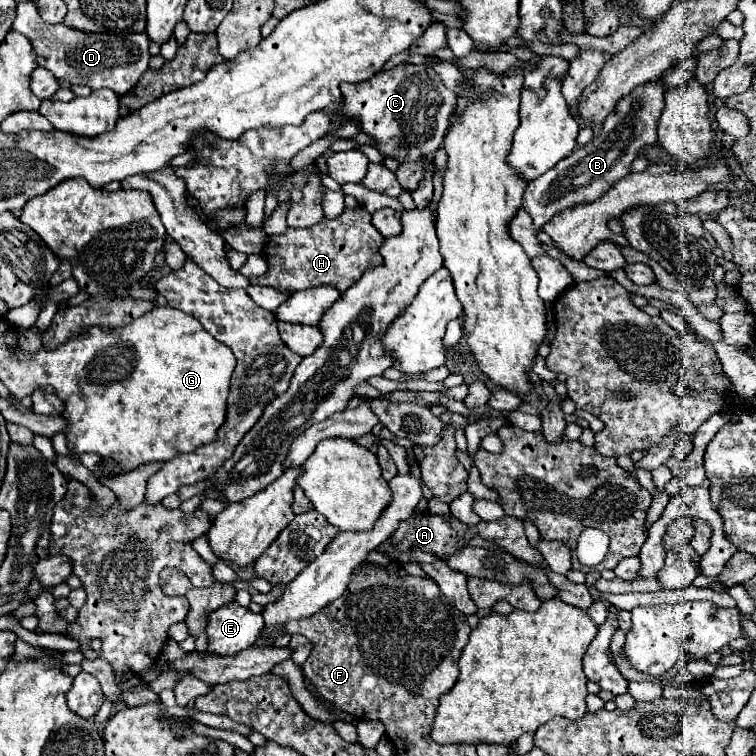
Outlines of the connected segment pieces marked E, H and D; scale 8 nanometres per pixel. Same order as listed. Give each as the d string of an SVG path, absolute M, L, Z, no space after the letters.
M230 602L208 616L208 652L232 656L252 646L258 640L262 628L264 620L260 614L254 614L248 608Z
M358 206L344 210L340 218L322 218L310 228L288 228L280 236L270 236L264 246L264 258L270 264L266 276L252 280L252 284L276 286L280 290L296 292L318 284L334 284L342 292L350 288L370 266L378 266L382 256L378 252L384 236L372 226L370 214Z
M32 2L18 4L14 30L32 42L38 66L50 70L60 80L70 84L84 84L92 90L110 88L116 94L132 90L152 58L148 50L148 34L126 34L120 38L120 34L86 34L66 28L64 24L48 24L40 18Z

